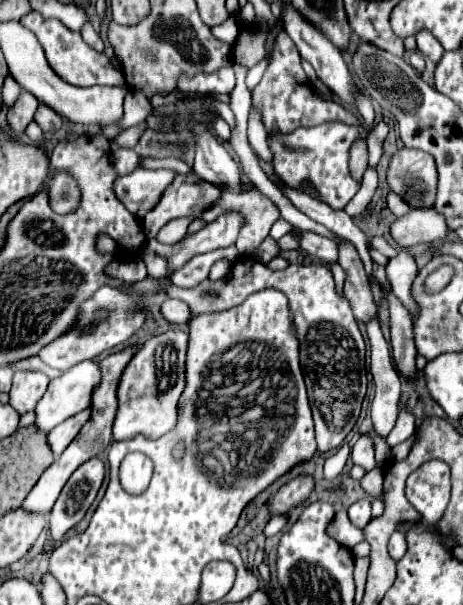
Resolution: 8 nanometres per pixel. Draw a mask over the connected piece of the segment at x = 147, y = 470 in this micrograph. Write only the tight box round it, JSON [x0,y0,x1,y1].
[120,452,152,494]

